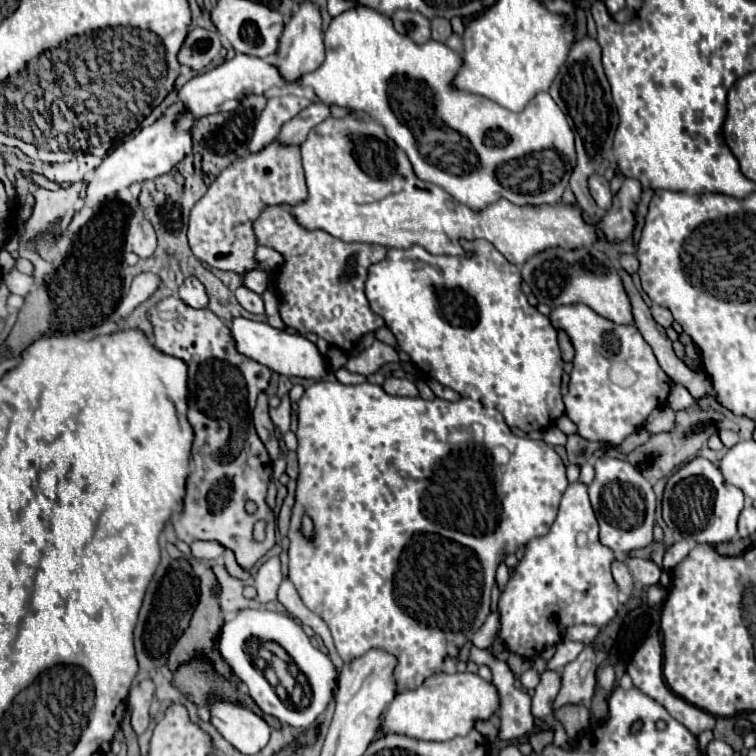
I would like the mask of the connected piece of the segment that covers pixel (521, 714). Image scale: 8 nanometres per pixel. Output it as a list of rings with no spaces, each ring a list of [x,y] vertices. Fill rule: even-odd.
[[[477,647],[471,649],[471,661],[475,661],[477,665],[487,665],[493,671],[493,685],[497,687],[501,697],[499,739],[515,741],[529,735],[535,729],[531,715],[531,697],[525,689],[515,687],[515,677],[509,665],[505,661],[499,661],[491,651],[481,651]]]

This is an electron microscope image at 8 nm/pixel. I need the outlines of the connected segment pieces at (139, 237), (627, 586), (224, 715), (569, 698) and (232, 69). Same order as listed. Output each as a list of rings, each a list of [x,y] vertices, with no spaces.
[[[133,209],[133,215],[125,231],[125,251],[135,253],[139,257],[149,257],[155,251],[155,245],[157,237],[153,225],[139,209]]]
[[[615,561],[613,567],[611,567],[611,571],[613,571],[613,579],[615,579],[619,591],[623,591],[625,595],[631,595],[633,589],[635,589],[635,583],[633,583],[633,577],[631,577],[629,569],[623,563]]]
[[[213,701],[209,709],[213,715],[211,723],[243,755],[255,755],[269,743],[271,727],[247,707]]]
[[[585,645],[579,657],[565,665],[563,685],[555,705],[589,705],[595,689],[595,669],[593,645]]]
[[[237,53],[233,59],[221,63],[219,67],[193,77],[181,91],[179,91],[179,103],[183,105],[183,121],[193,121],[195,117],[203,117],[209,113],[221,113],[221,111],[233,111],[239,101],[251,93],[261,95],[269,91],[271,87],[287,87],[291,81],[281,77],[279,69],[273,63],[267,63],[259,57]]]

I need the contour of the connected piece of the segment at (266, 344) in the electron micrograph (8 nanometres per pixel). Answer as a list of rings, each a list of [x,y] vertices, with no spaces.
[[[237,317],[231,321],[231,333],[237,343],[237,349],[243,355],[255,359],[257,363],[269,367],[271,371],[275,371],[279,375],[301,377],[301,379],[323,379],[327,375],[327,365],[325,365],[323,355],[319,353],[317,345],[299,333],[285,333],[285,331],[273,329],[267,323],[249,321],[243,317]]]

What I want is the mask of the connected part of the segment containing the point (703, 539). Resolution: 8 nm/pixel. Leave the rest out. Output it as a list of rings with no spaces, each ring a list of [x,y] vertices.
[[[695,457],[669,477],[663,495],[663,519],[677,537],[683,537],[691,543],[719,545],[735,537],[743,499],[745,497],[741,489],[727,483],[717,465],[713,465],[709,459]]]

